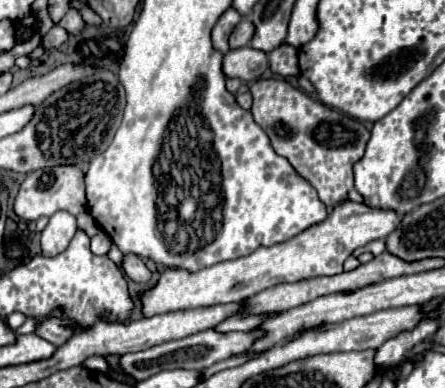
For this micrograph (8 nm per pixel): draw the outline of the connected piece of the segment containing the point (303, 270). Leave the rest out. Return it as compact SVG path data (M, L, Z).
M352 200L342 202L332 210L332 214L324 222L314 224L312 228L300 232L298 236L286 242L274 244L270 248L258 248L248 256L228 260L228 262L218 262L194 274L178 268L164 270L158 284L142 296L144 316L226 304L226 302L240 302L248 296L254 296L256 292L262 292L282 282L300 282L308 278L340 274L344 260L356 248L372 240L386 238L390 232L396 230L396 224L400 224L400 220L402 216L392 210L368 208L366 204L356 204Z

